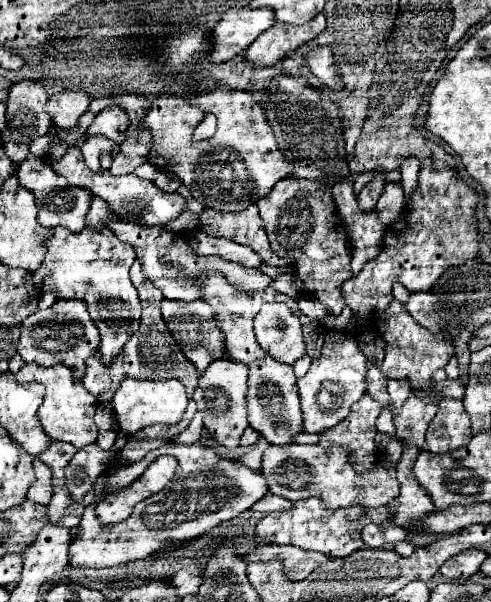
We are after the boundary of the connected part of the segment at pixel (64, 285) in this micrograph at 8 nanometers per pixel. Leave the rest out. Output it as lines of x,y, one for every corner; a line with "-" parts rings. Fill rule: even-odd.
59,226
55,228
51,242
47,242
47,258
43,260
43,266
33,274
33,282
39,290
51,290
57,298
79,298
87,304
101,334
101,362
113,362
131,334
139,328
141,300
129,280
133,260
135,250
119,242
109,228
71,232

